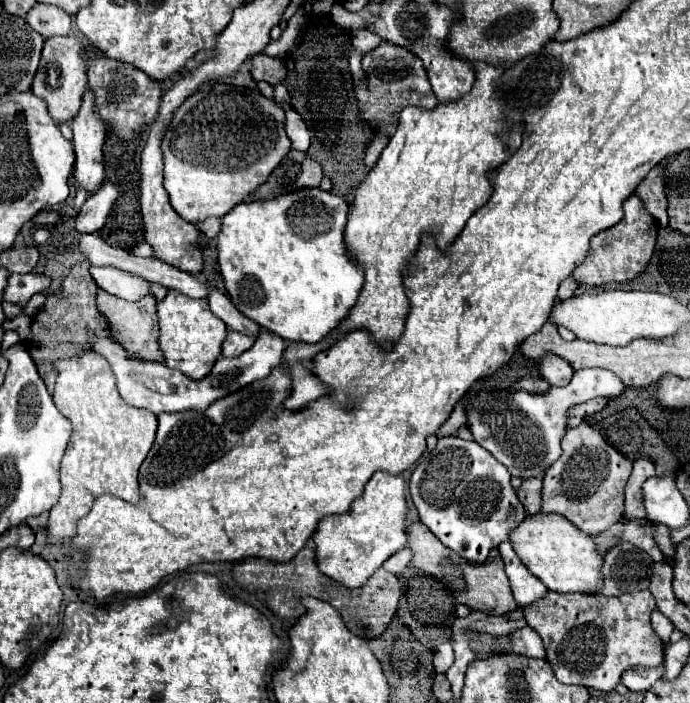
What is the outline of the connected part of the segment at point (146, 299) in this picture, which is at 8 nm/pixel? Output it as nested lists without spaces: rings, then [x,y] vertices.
[[[98,288],[96,294],[98,312],[108,322],[108,332],[114,342],[118,342],[130,358],[138,358],[144,362],[164,362],[164,356],[158,348],[158,320],[156,320],[156,298],[152,294],[142,296],[138,302],[126,302],[118,296],[112,296]]]

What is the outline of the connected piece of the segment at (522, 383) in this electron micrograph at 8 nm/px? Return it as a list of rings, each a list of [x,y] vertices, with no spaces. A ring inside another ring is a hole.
[[[522,378],[518,382],[512,384],[514,390],[526,390],[530,394],[542,394],[542,392],[548,392],[548,384],[542,380],[542,378]]]

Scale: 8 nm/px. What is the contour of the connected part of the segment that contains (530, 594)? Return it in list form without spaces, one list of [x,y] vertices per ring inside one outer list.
[[[502,542],[502,546],[498,546],[498,552],[504,560],[506,576],[510,578],[512,594],[518,606],[532,604],[546,594],[546,586],[534,574],[530,574],[530,570],[520,562],[510,542]]]

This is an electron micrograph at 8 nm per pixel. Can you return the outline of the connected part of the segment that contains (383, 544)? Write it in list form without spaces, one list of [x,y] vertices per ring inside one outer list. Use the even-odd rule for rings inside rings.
[[[376,472],[370,478],[364,494],[352,502],[348,512],[326,516],[318,524],[314,542],[320,570],[348,588],[362,586],[370,574],[382,566],[382,562],[408,544],[406,512],[404,478],[400,474]]]

